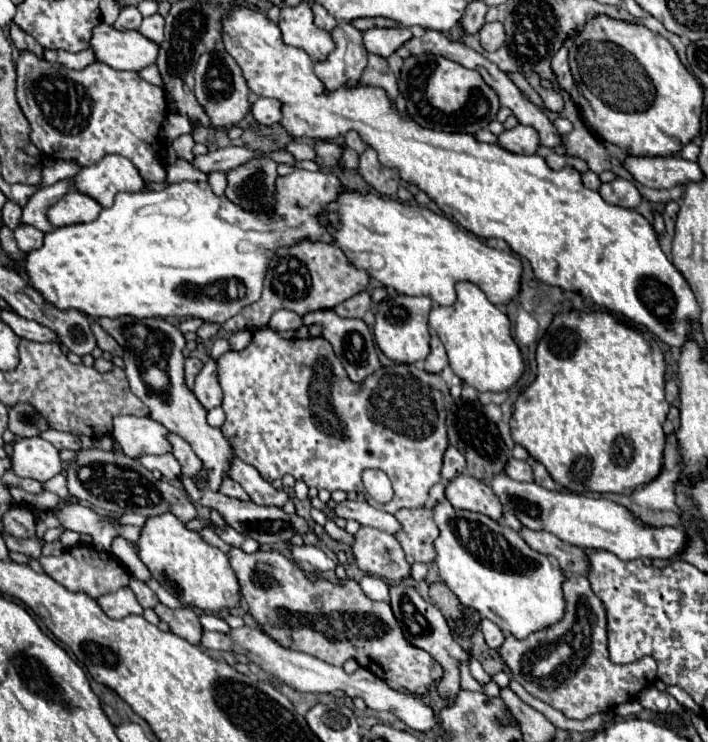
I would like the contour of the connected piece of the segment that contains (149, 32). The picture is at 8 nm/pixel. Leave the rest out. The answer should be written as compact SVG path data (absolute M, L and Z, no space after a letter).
M160 14L144 18L138 32L142 36L146 36L148 40L152 40L154 44L162 44L162 38L164 38L164 34L162 34L164 32L164 18Z

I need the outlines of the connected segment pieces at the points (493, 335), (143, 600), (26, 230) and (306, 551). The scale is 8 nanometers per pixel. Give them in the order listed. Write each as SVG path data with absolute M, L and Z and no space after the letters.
M472 282L456 284L458 300L452 306L434 306L428 318L430 328L442 340L454 374L480 392L508 390L524 372L520 350L510 334L508 316L494 306Z
M132 578L130 580L130 588L136 594L136 598L142 604L142 608L154 608L158 604L158 596L154 594L154 590L146 582L142 582L138 578Z
M18 224L14 230L14 238L18 242L18 248L26 254L26 250L34 250L42 246L42 232L28 224Z
M288 542L288 550L290 550L294 562L306 572L324 572L324 570L334 570L336 568L334 561L330 560L316 546L296 546L294 542Z

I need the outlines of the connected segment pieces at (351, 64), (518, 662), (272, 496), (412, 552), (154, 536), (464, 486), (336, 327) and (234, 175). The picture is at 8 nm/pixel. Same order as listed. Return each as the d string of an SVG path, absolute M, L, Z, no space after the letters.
M338 24L330 32L336 48L328 54L324 62L316 62L316 76L334 90L346 82L360 80L362 70L368 64L368 50L362 44L362 32L352 24Z
M568 576L562 584L564 600L566 600L566 614L554 626L538 630L524 640L514 636L506 636L506 642L500 648L500 658L510 668L516 682L524 686L524 690L542 702L550 704L552 708L560 710L566 718L586 720L596 712L608 712L618 704L636 700L640 690L646 688L656 680L656 662L650 656L636 660L634 664L614 664L608 658L608 622L606 622L606 608L602 600L592 592L590 582L586 576Z
M238 456L230 460L228 476L234 478L250 496L252 502L260 506L284 506L288 500L288 494L284 490L274 490L270 482L266 482L258 470L246 462L242 462Z
M414 508L414 510L398 510L394 514L402 524L402 530L396 534L398 542L404 548L406 560L414 562L432 562L434 560L434 538L438 536L438 528L432 520L430 508Z
M166 512L144 522L140 538L134 542L138 558L148 566L170 594L178 594L186 606L196 606L206 612L226 610L238 604L238 580L230 568L228 556L202 540L200 532L188 530L174 514Z
M460 474L446 486L446 498L452 502L454 508L472 510L486 514L492 520L502 520L504 508L500 498L492 492L492 488L470 474Z
M318 310L318 312L306 314L304 316L304 324L306 326L310 326L310 324L322 324L324 326L324 338L332 344L338 360L342 362L348 378L354 384L362 384L370 374L374 374L376 370L380 370L380 360L378 360L378 354L376 354L372 332L368 330L368 326L362 320L340 318L332 310Z
M250 158L226 172L228 186L224 196L246 212L272 214L276 208L278 176L278 164L272 158Z

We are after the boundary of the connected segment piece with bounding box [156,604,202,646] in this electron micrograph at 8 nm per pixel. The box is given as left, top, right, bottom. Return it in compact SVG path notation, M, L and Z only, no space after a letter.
M164 604L156 606L156 614L160 616L160 620L164 620L170 626L170 632L186 638L190 644L200 646L200 638L202 638L202 624L196 616L196 612L192 608L186 610L172 610Z

